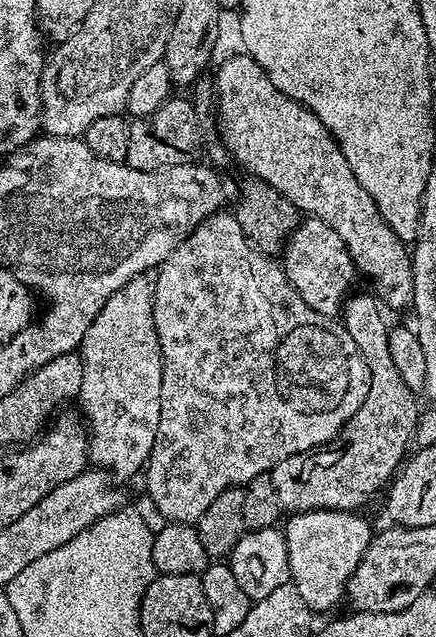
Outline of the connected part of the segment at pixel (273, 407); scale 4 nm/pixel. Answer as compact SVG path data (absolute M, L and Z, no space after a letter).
M221 209L215 215L203 219L196 228L180 242L160 264L154 275L152 292L152 316L154 329L158 333L158 345L162 353L162 397L160 398L160 416L158 417L158 437L154 437L154 449L150 453L142 480L148 486L148 495L152 503L173 523L195 524L210 509L214 497L227 487L243 487L254 477L266 475L273 467L286 461L286 457L310 451L331 444L341 429L358 413L362 401L366 401L370 373L354 337L346 333L343 322L331 315L314 313L302 297L290 285L283 266L275 258L256 250L252 242L242 233L235 214Z

